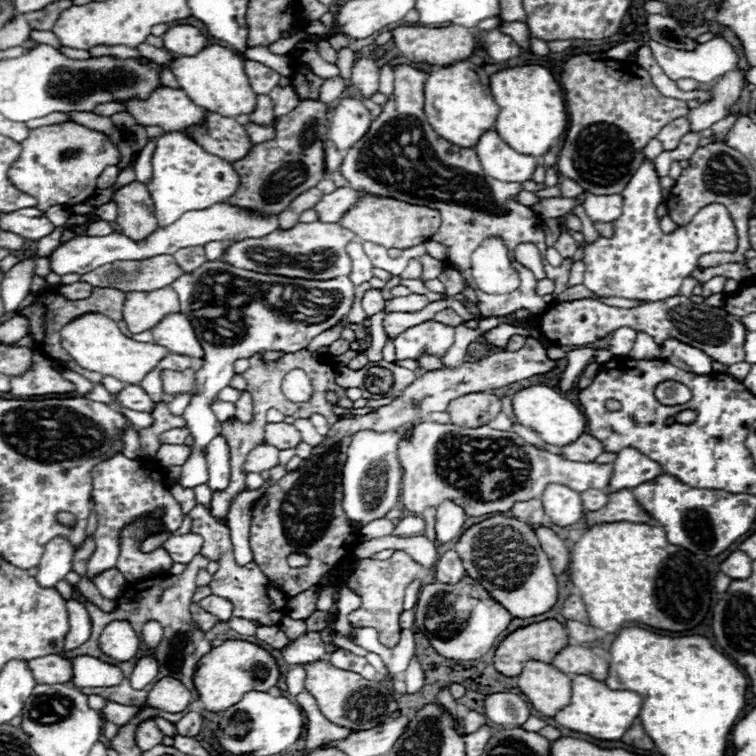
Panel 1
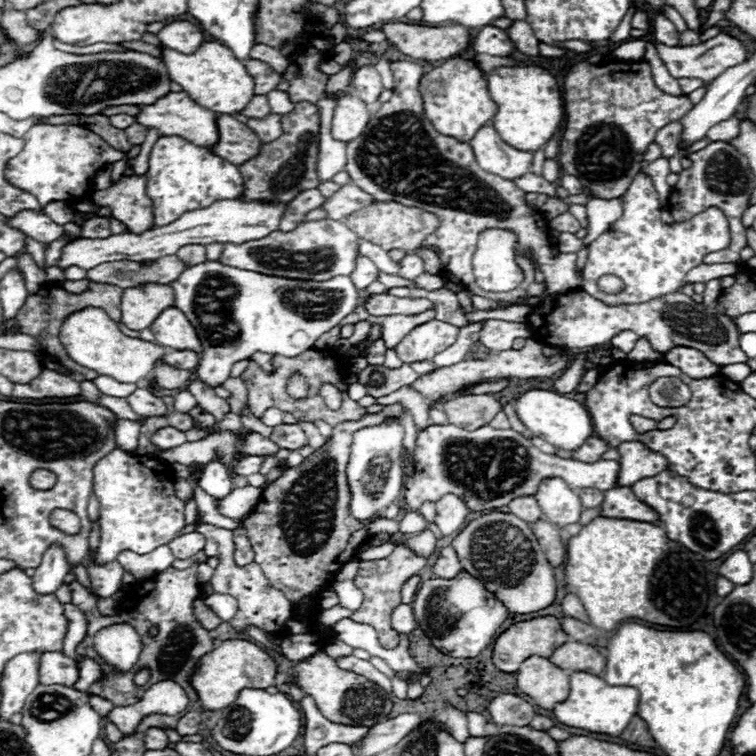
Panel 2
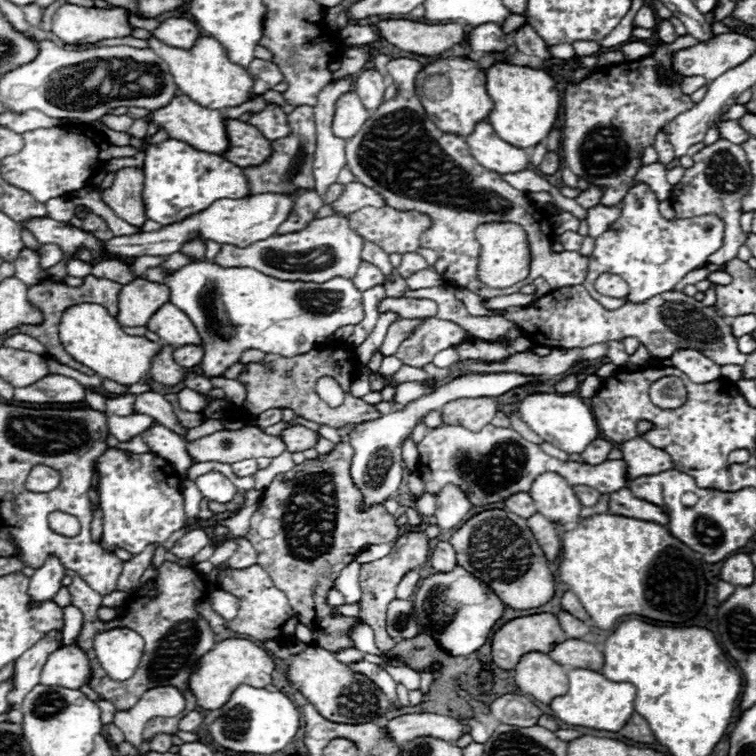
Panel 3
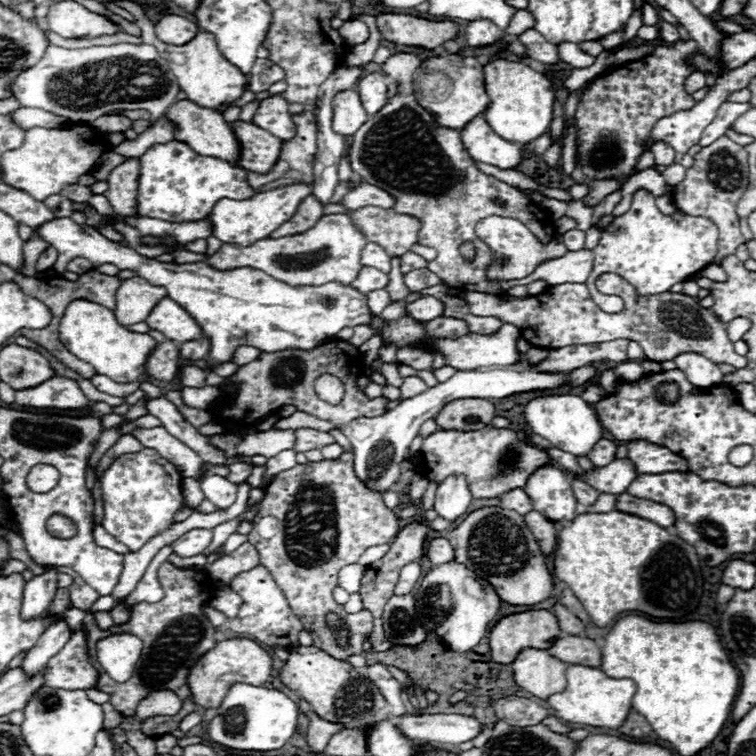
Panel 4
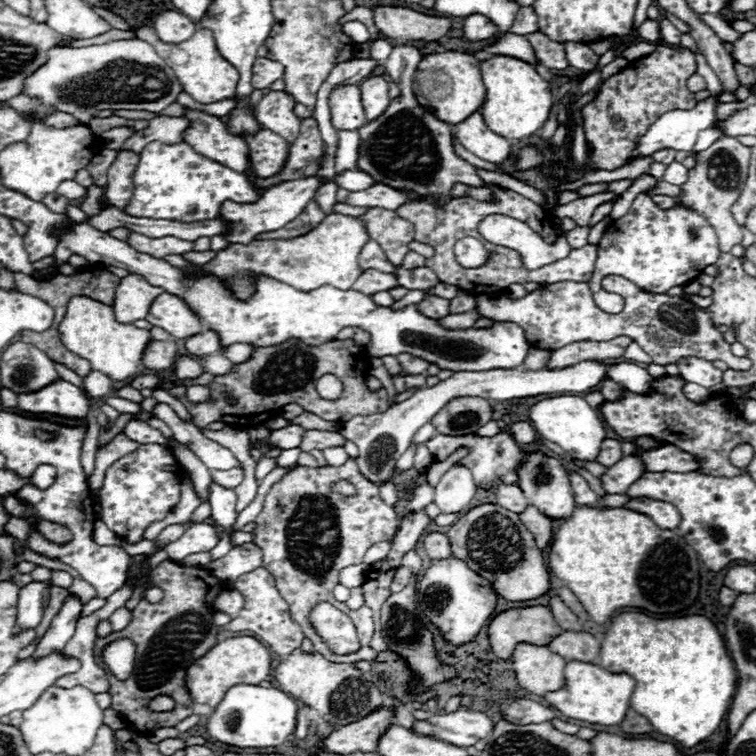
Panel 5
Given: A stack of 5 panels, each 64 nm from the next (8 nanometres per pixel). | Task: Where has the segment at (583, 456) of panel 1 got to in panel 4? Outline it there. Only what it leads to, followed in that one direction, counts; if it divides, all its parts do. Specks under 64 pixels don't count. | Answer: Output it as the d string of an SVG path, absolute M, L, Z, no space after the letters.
M600 440L598 444L596 444L596 450L592 450L590 454L588 454L588 458L592 460L592 464L594 466L606 466L606 464L610 464L612 460L616 460L616 448L618 448L618 444L614 442L614 440Z

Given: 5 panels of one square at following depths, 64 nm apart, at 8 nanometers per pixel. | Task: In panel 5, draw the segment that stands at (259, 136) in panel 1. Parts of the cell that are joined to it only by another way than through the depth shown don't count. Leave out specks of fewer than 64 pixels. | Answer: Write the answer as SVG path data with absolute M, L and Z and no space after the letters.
M268 92L254 108L256 120L262 128L276 132L288 142L294 142L300 134L300 120L294 114L296 100L286 92Z

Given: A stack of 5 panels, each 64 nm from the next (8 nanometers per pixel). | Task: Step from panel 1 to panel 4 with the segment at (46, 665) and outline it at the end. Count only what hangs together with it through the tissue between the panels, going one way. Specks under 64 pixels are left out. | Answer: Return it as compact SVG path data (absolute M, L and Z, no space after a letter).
M78 624L68 644L48 662L46 686L64 690L76 690L76 688L88 690L96 688L96 682L98 672L92 666L88 654L88 636L82 630L82 624Z

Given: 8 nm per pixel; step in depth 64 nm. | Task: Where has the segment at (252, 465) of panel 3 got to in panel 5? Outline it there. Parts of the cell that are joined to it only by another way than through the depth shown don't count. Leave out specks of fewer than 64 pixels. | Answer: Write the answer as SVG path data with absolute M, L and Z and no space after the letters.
M242 468L212 470L212 472L210 472L210 476L212 476L212 482L220 484L222 488L232 488L232 490L234 490L234 488L242 482L242 478L244 478L244 470L242 470Z

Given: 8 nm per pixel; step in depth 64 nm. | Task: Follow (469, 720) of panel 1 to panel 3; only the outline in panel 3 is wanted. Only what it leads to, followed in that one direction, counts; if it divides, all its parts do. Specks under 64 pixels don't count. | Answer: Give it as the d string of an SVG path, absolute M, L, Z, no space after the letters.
M470 718L470 726L472 726L472 738L474 738L474 742L486 742L488 738L490 738L490 734L488 734L488 730L486 730L486 726L482 724L482 722L478 722L476 718Z

